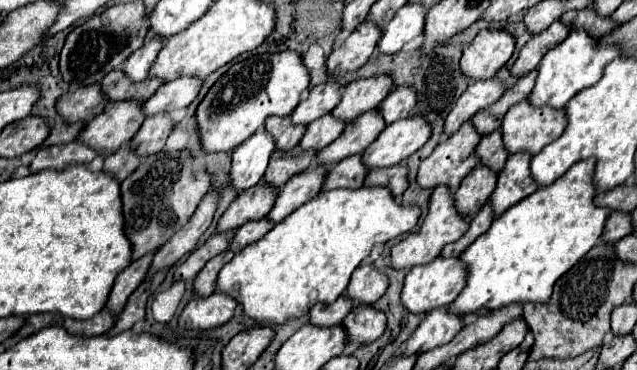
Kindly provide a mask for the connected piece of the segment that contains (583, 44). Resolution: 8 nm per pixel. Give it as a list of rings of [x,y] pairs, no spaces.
[[[571,30],[571,34],[557,48],[549,50],[549,54],[543,56],[543,60],[537,68],[539,76],[537,76],[537,82],[535,82],[535,88],[529,96],[529,100],[535,106],[543,106],[543,104],[553,106],[553,108],[567,106],[567,102],[577,92],[599,82],[599,78],[603,76],[605,64],[609,64],[619,54],[621,54],[619,46],[599,44],[599,40],[595,40],[593,36],[587,34],[587,30]]]

